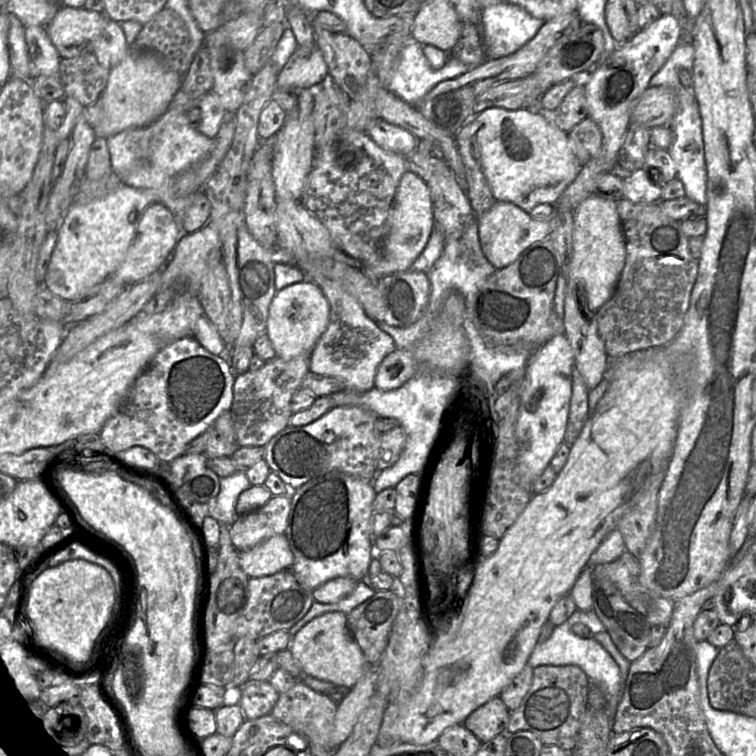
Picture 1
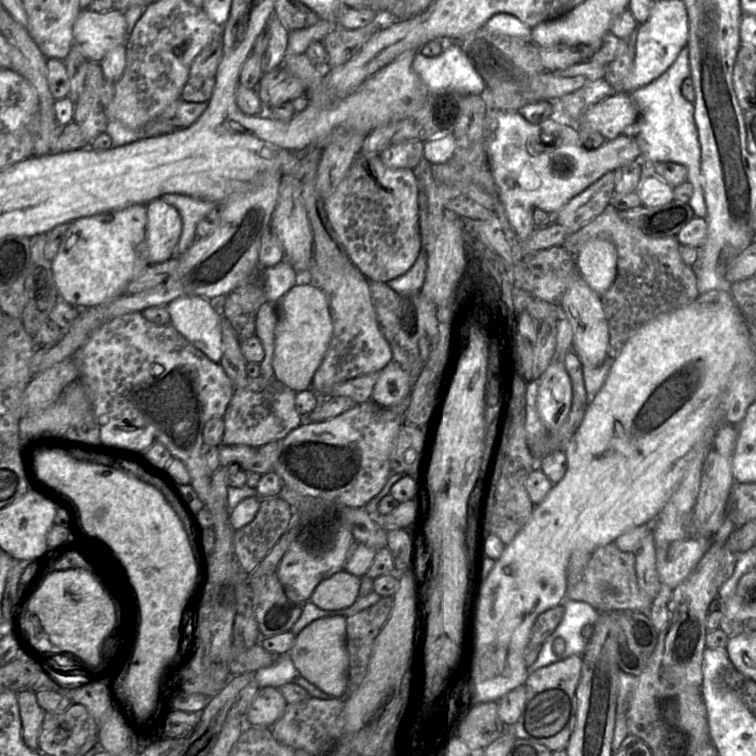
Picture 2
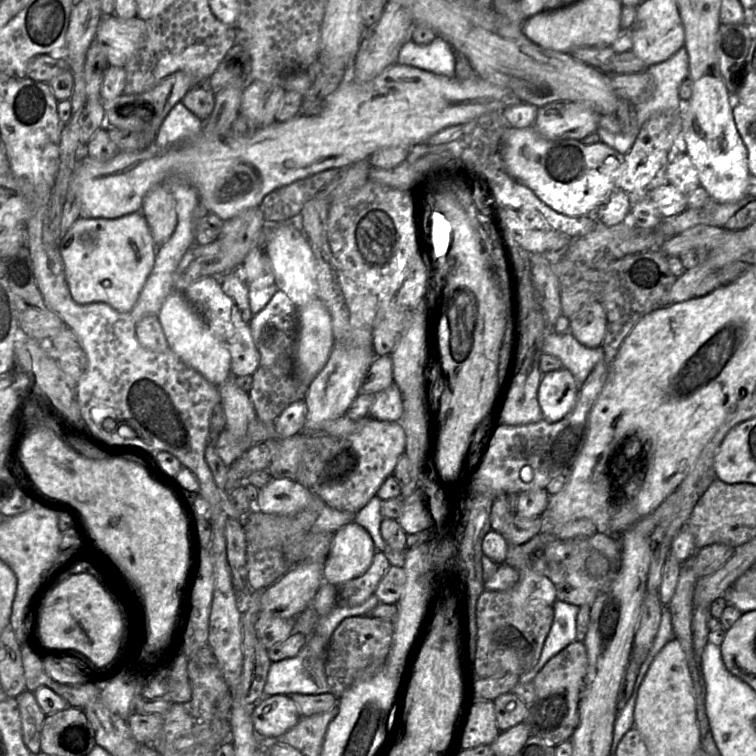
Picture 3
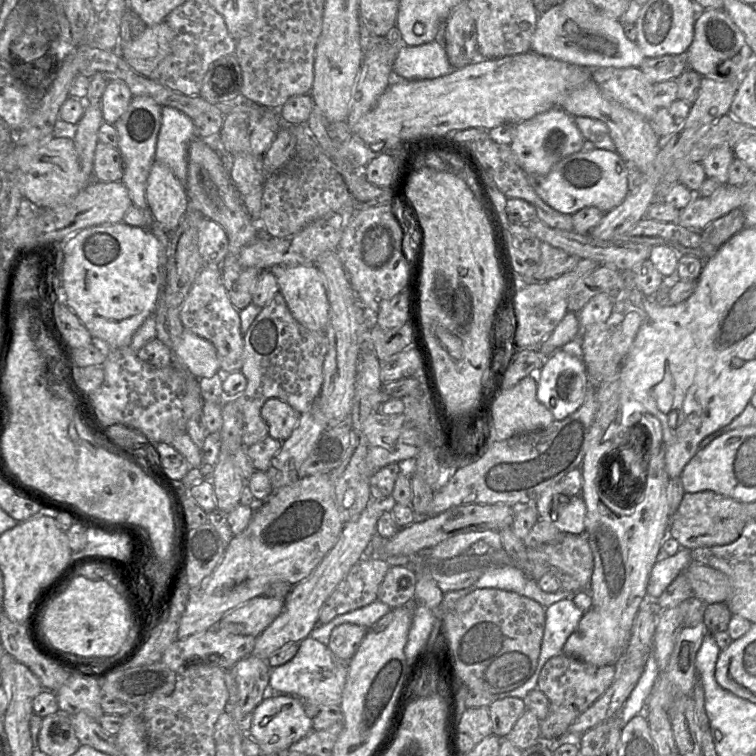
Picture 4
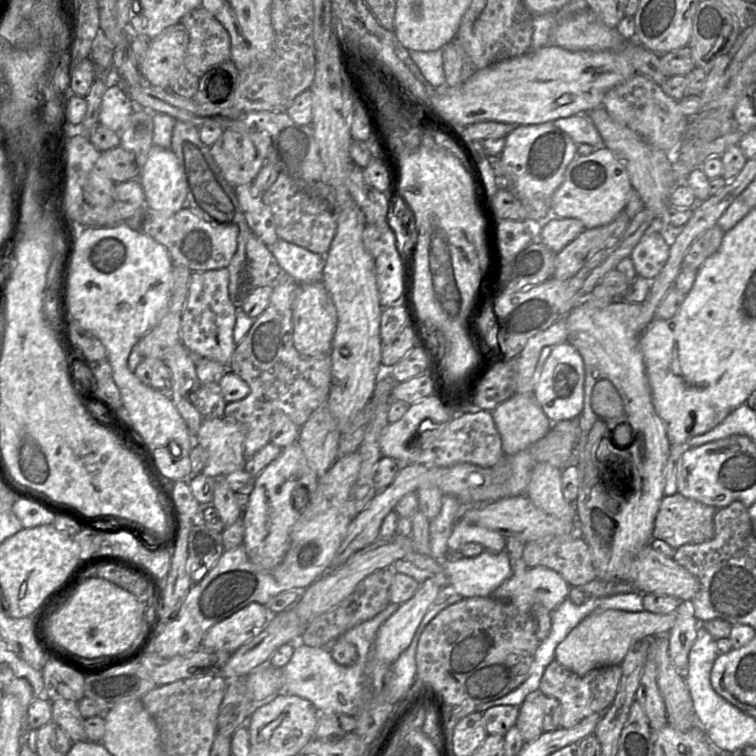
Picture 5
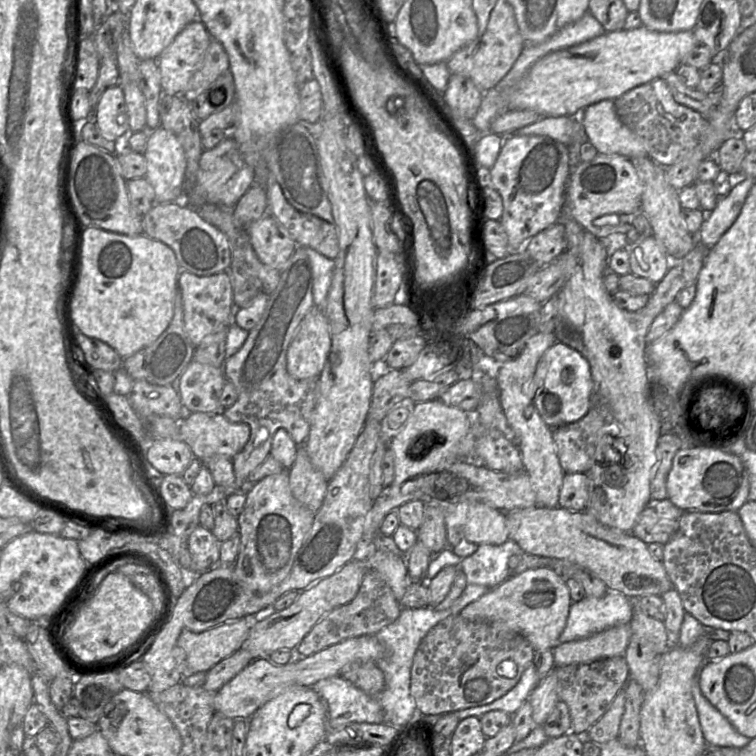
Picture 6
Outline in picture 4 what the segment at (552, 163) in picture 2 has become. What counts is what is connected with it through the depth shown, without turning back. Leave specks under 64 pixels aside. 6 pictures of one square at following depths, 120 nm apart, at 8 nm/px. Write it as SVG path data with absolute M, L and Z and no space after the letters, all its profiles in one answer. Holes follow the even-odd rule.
M596 148L571 154L560 160L547 175L529 175L529 181L549 207L571 216L589 206L607 213L620 205L628 194L626 162L617 152Z

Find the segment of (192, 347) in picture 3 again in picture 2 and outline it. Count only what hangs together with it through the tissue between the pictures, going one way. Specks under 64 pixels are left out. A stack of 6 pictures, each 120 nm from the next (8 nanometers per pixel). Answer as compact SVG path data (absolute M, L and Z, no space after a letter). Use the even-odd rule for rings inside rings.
M199 296L178 297L169 302L169 323L213 362L220 362L222 348L221 313Z

